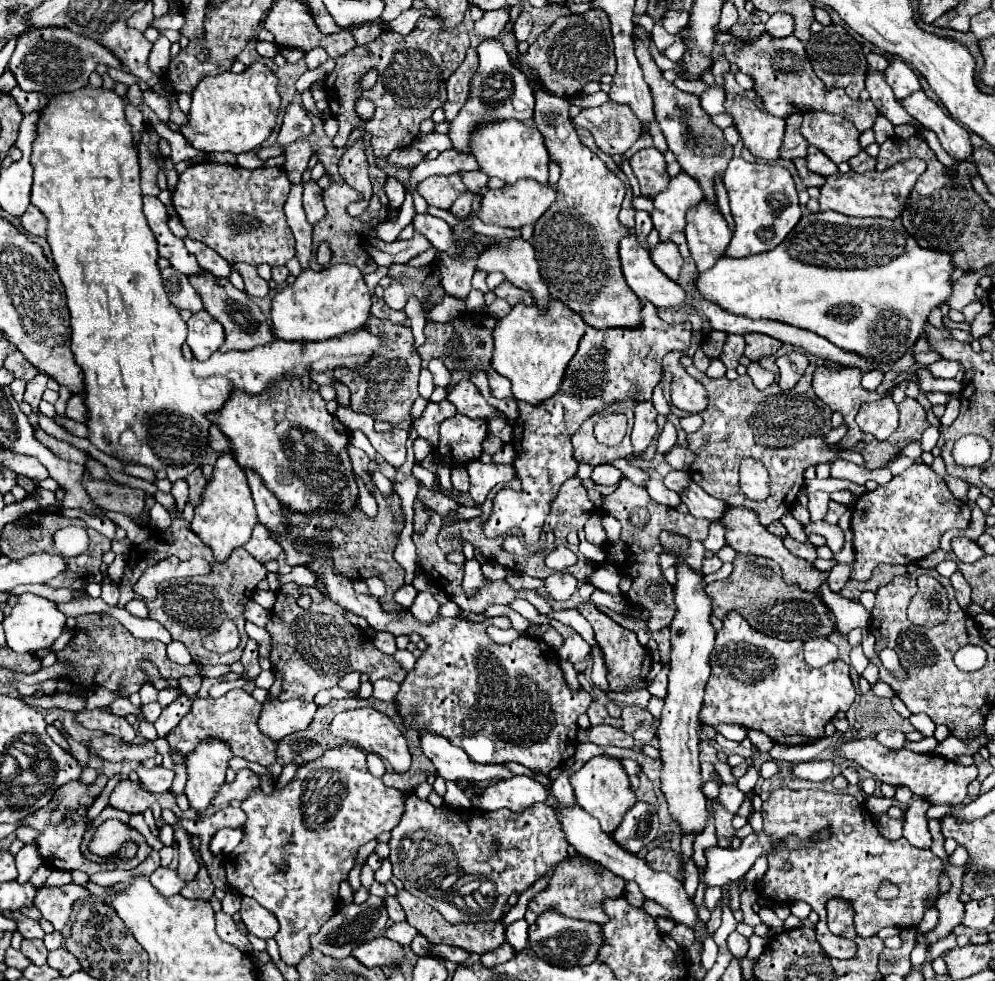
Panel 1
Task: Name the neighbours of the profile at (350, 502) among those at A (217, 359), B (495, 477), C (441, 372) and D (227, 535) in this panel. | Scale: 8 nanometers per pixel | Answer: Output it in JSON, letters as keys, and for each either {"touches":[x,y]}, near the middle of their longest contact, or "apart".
{"A":{"touches":[245,392]},"B":"apart","C":"apart","D":{"touches":[237,461]}}

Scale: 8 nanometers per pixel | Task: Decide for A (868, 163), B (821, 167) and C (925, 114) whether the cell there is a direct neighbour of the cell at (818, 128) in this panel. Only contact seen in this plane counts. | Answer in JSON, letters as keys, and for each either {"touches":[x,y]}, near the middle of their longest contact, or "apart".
{"A":{"touches":[855,155]},"B":{"touches":[824,153]},"C":"apart"}

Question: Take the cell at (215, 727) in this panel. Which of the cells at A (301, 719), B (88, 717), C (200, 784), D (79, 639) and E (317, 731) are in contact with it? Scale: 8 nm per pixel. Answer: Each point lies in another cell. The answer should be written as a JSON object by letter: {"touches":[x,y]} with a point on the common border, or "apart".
{"A":{"touches":[262,730]},"B":"apart","C":{"touches":[217,740]},"D":{"touches":[187,675]},"E":{"touches":[276,751]}}

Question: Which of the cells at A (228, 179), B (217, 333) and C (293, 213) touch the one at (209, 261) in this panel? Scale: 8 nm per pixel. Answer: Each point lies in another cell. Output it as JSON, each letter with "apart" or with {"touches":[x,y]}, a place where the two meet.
{"A":{"touches":[211,248]},"B":"apart","C":"apart"}

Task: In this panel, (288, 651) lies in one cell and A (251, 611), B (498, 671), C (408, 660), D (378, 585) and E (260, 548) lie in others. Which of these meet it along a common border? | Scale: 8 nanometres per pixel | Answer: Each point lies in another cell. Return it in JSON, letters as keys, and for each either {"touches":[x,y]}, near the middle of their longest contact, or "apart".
{"A":{"touches":[270,621]},"B":{"touches":[337,603]},"C":{"touches":[399,665]},"D":"apart","E":"apart"}

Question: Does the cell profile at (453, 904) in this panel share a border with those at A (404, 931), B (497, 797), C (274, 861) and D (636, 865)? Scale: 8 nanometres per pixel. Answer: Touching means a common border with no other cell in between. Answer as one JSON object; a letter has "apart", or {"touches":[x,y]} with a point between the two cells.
{"A":"apart","B":{"touches":[508,808]},"C":{"touches":[403,812]},"D":{"touches":[562,829]}}

